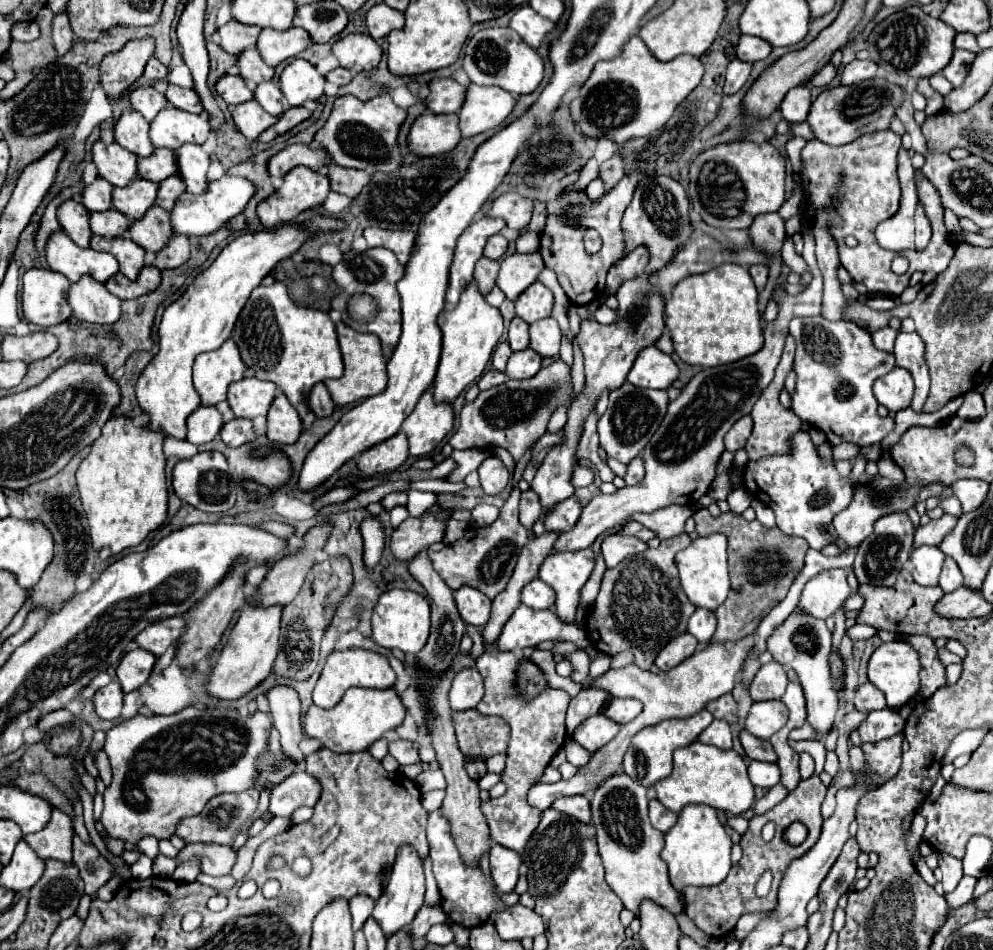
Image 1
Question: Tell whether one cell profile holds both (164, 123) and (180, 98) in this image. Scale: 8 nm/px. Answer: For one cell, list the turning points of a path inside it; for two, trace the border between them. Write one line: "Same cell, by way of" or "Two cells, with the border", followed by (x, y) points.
Two cells, with the border (169, 105), (173, 105), (174, 107), (176, 107), (176, 109), (181, 109), (187, 111), (188, 113), (198, 115), (204, 114)

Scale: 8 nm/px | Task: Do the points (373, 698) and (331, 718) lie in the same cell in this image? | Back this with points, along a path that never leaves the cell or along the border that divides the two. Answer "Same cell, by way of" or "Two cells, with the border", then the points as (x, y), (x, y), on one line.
Same cell, by way of (353, 712)

